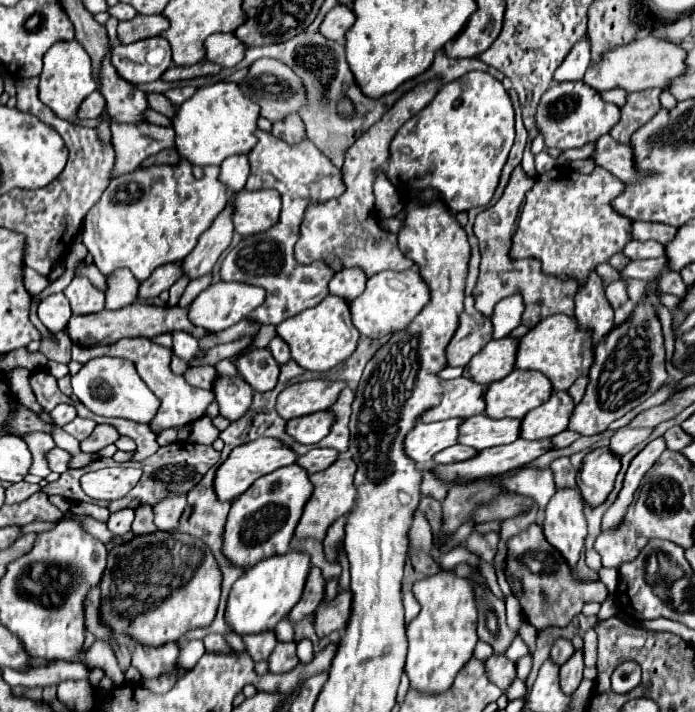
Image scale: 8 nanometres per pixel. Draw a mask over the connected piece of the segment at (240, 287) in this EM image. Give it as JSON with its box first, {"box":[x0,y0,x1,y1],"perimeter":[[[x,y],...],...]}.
{"box":[188,282,266,332],"perimeter":[[[218,282],[198,294],[198,298],[188,308],[188,316],[194,326],[200,326],[208,332],[222,332],[232,324],[240,322],[242,318],[246,318],[248,314],[252,314],[258,306],[264,304],[264,300],[266,300],[266,290],[260,286],[250,286],[242,282]]]}

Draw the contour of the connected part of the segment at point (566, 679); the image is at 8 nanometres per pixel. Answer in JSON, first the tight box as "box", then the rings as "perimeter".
{"box":[560,650,584,694],"perimeter":[[[576,650],[568,662],[560,666],[560,682],[566,690],[566,694],[572,694],[578,684],[582,682],[582,670],[584,670],[584,652]]]}

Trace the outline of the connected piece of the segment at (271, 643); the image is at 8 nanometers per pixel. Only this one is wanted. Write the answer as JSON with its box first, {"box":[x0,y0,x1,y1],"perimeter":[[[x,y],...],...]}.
{"box":[244,630,278,662],"perimeter":[[[266,630],[266,632],[254,634],[254,636],[244,636],[244,642],[246,642],[248,654],[256,662],[260,662],[260,660],[268,660],[268,656],[272,654],[272,650],[278,644],[278,638],[276,638],[274,630]]]}

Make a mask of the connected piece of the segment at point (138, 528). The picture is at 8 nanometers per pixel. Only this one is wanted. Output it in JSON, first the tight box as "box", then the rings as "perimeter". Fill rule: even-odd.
{"box":[132,504,156,534],"perimeter":[[[140,504],[136,508],[136,518],[132,522],[132,532],[134,534],[150,534],[154,530],[156,530],[156,524],[154,524],[152,508],[148,504]]]}

